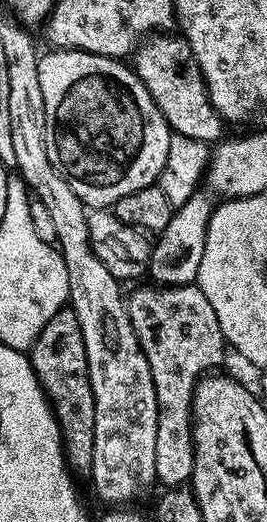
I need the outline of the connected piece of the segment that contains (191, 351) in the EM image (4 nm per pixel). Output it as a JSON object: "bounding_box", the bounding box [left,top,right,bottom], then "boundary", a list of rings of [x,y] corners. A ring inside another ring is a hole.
{"bounding_box":[127,283,227,487],"boundary":[[[148,283],[127,297],[129,318],[135,327],[139,347],[151,363],[151,379],[155,379],[155,395],[159,403],[157,424],[157,479],[165,487],[181,487],[192,478],[193,392],[198,381],[225,361],[227,342],[219,327],[219,319],[207,303],[207,295],[197,284],[158,285]]]}

